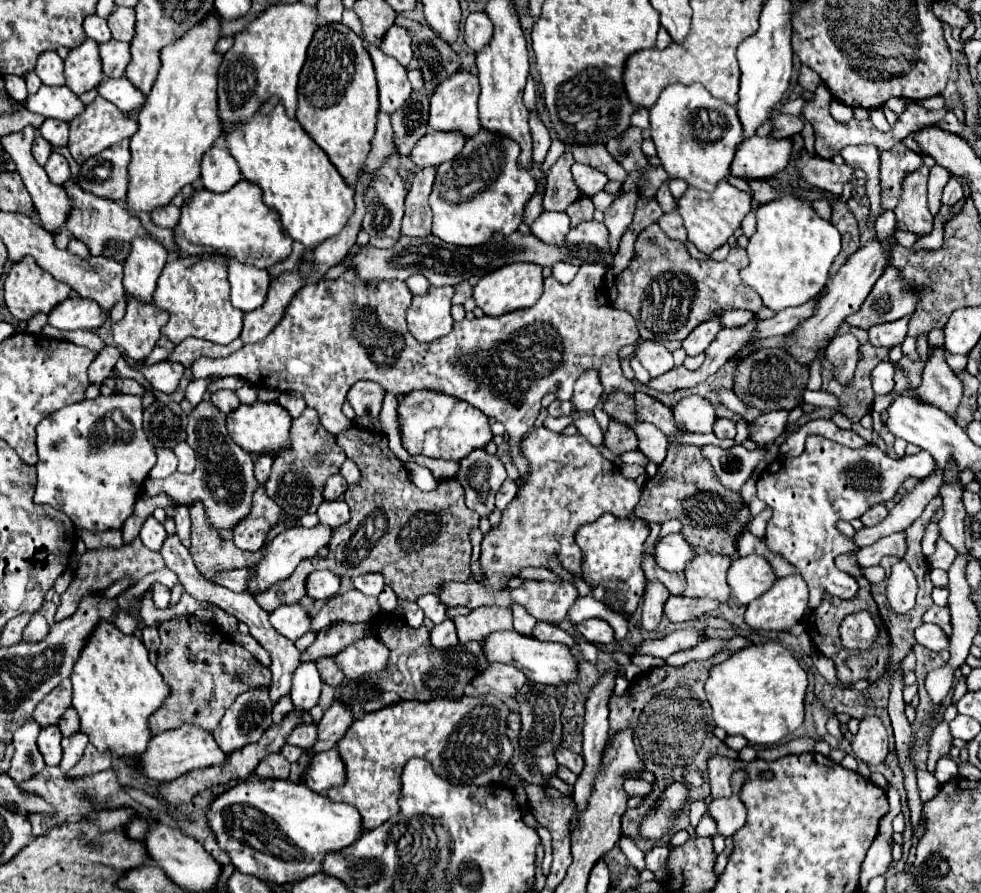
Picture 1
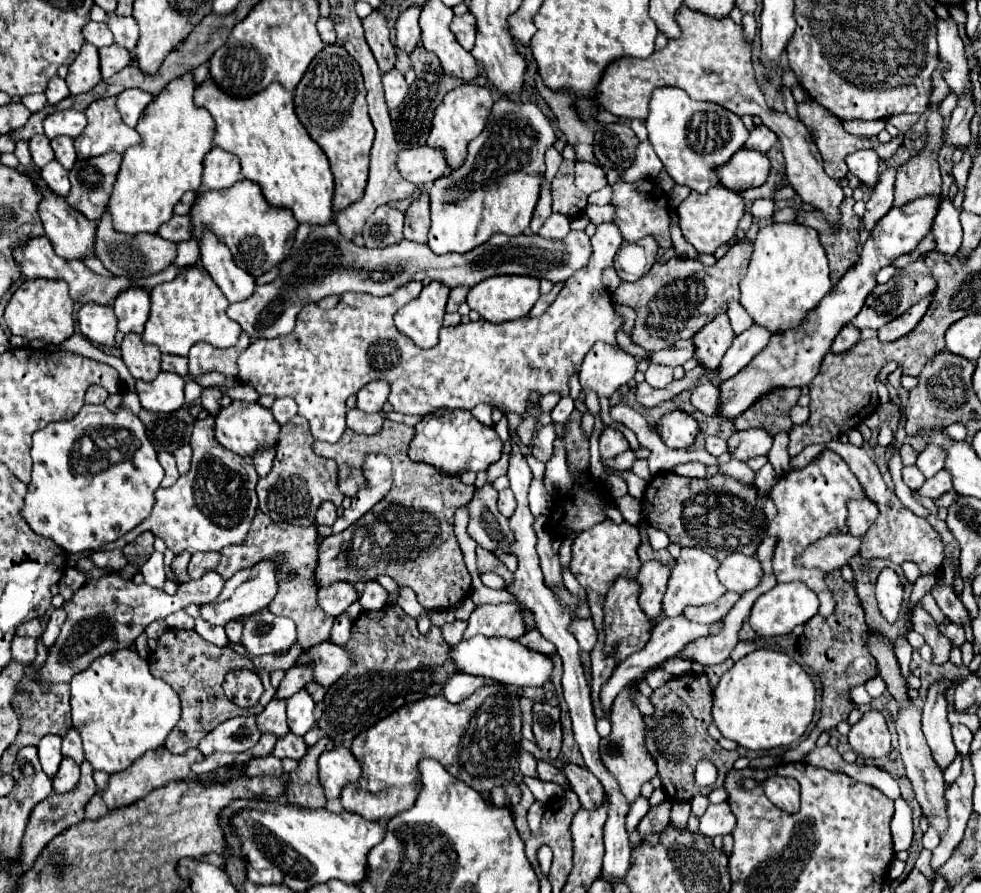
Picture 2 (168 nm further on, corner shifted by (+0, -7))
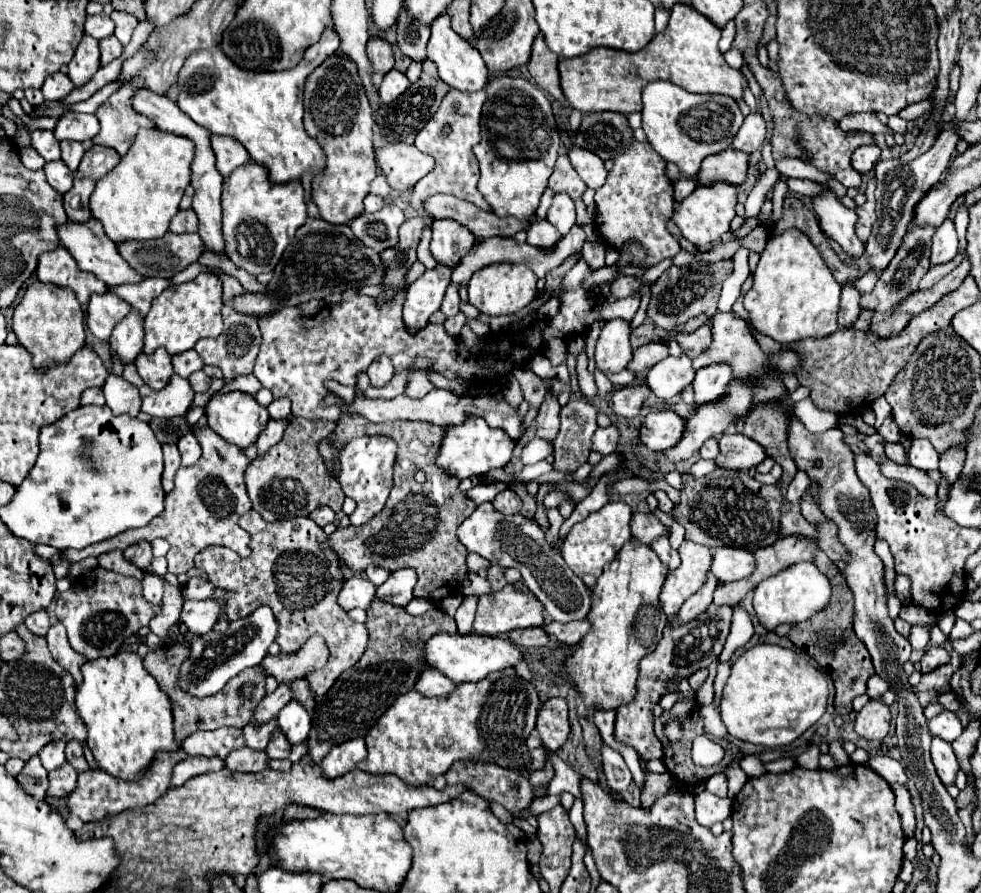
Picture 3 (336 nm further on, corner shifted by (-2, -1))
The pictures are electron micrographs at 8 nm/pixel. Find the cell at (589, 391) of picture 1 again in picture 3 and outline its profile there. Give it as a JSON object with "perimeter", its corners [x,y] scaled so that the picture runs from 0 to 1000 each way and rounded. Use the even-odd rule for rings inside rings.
{"perimeter":[[[636,357],[618,359],[608,384],[608,413],[614,418],[630,418],[640,411],[644,402],[642,386],[642,362]]]}

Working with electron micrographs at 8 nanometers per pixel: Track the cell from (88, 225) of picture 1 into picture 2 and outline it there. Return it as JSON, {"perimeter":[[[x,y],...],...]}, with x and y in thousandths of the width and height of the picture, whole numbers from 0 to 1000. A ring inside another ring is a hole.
{"perimeter":[[[106,239],[98,259],[98,286],[104,292],[104,297],[116,308],[130,310],[130,312],[145,312],[163,306],[177,295],[179,272],[173,272],[163,263],[153,263],[153,261],[145,261],[143,265],[130,265],[126,261],[118,261],[114,256],[114,247],[110,247],[110,241]]]}

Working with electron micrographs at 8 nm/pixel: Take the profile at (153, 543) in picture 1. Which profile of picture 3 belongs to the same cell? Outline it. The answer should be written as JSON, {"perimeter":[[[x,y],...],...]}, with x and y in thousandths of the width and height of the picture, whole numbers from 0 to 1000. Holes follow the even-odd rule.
{"perimeter":[[[149,642],[147,648],[145,648],[145,657],[147,657],[147,669],[153,673],[153,675],[163,675],[165,673],[165,664],[167,664],[167,646],[163,644],[157,644],[157,642]]]}

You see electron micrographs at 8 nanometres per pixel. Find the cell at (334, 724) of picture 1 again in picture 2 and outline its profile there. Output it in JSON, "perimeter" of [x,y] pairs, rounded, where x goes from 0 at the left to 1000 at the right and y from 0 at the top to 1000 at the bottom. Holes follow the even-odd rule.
{"perimeter":[[[328,825],[320,837],[314,839],[312,848],[306,850],[304,861],[294,868],[292,895],[296,901],[310,906],[332,904],[332,892],[324,877],[324,848],[338,837],[338,830],[334,830],[334,825]]]}

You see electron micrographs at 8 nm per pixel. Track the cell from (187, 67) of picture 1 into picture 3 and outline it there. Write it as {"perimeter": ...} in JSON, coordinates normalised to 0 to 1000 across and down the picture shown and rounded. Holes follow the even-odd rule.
{"perimeter":[[[143,144],[135,165],[124,180],[96,212],[92,236],[116,270],[128,268],[161,268],[171,259],[173,245],[181,239],[183,223],[194,205],[194,183],[198,180],[198,162],[186,151],[169,151],[163,144]]]}

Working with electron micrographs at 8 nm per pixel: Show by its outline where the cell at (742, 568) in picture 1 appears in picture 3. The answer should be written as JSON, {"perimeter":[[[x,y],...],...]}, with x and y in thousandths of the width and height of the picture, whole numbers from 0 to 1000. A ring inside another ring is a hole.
{"perimeter":[[[748,613],[730,615],[726,628],[726,642],[730,644],[732,651],[738,653],[760,648],[769,642],[769,622],[765,617],[756,617]]]}

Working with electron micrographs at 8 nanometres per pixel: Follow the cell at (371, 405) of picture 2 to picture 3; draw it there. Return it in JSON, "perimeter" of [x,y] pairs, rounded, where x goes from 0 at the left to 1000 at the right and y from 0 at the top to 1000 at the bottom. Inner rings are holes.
{"perimeter":[[[385,400],[381,402],[381,406],[375,411],[375,422],[377,422],[377,431],[379,433],[391,433],[400,427],[402,420],[402,411],[398,406],[396,400]]]}

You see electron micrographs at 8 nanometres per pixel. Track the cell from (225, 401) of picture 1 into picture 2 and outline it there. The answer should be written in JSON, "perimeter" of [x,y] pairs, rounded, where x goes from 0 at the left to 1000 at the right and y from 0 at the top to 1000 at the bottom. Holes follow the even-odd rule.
{"perimeter":[[[208,433],[206,442],[204,442],[204,449],[216,465],[220,465],[224,460],[224,454],[222,454],[224,445],[226,445],[226,440],[224,440],[222,433]]]}

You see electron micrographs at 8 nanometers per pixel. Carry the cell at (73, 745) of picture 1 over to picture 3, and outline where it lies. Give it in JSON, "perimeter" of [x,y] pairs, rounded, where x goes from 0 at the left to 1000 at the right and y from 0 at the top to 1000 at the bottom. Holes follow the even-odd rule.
{"perimeter":[[[65,854],[63,859],[51,863],[51,881],[49,881],[49,890],[57,892],[57,895],[69,890],[71,886],[75,886],[77,872],[80,872],[80,866],[75,863],[75,859],[71,859],[71,854]]]}

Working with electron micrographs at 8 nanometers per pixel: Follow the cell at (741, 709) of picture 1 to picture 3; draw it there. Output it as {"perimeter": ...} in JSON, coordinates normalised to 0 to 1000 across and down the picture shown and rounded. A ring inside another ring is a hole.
{"perimeter":[[[773,720],[748,740],[738,767],[734,801],[746,825],[779,837],[797,837],[813,828],[838,803],[842,785],[842,760],[828,742],[807,727]]]}

